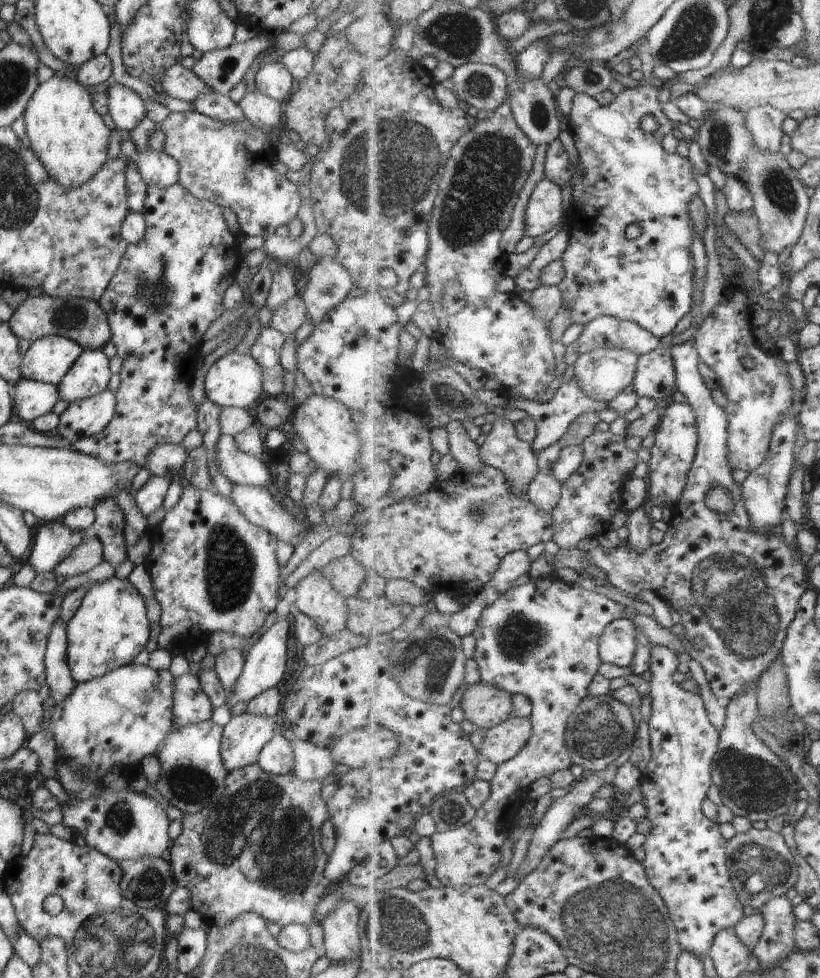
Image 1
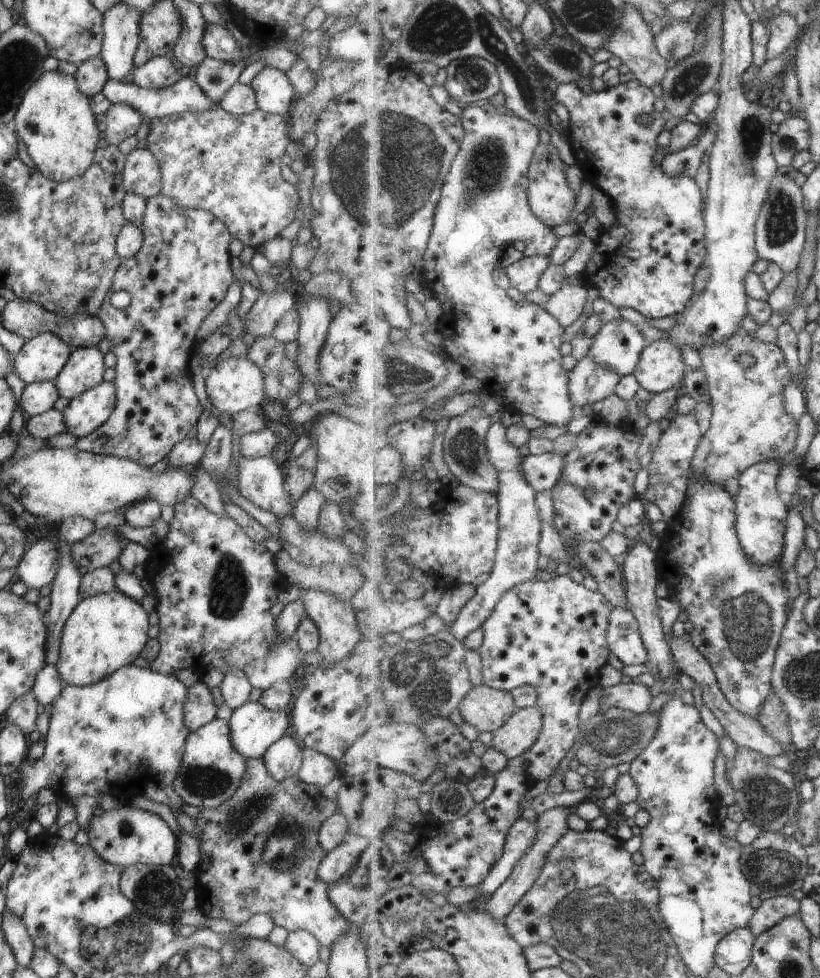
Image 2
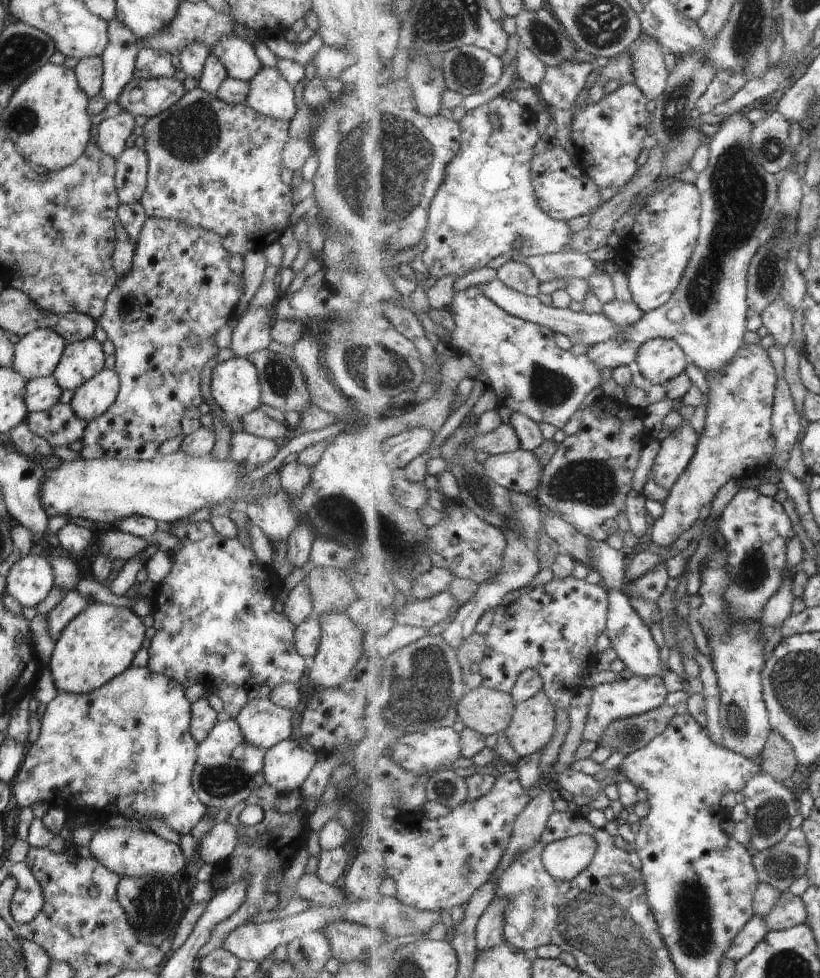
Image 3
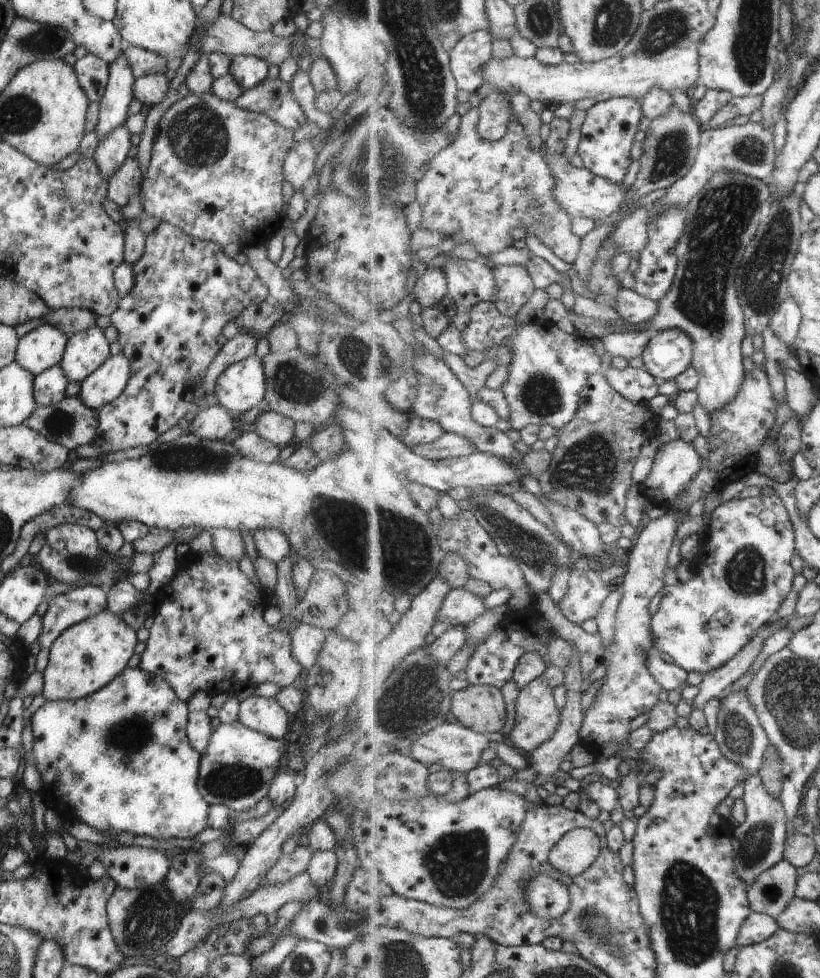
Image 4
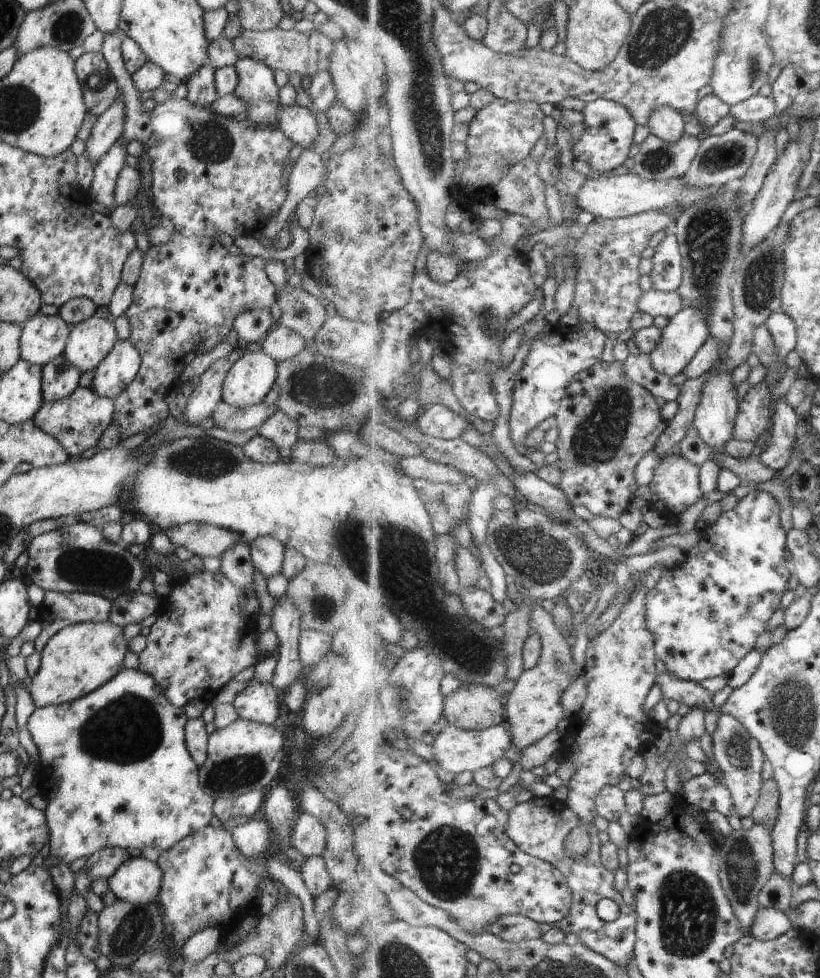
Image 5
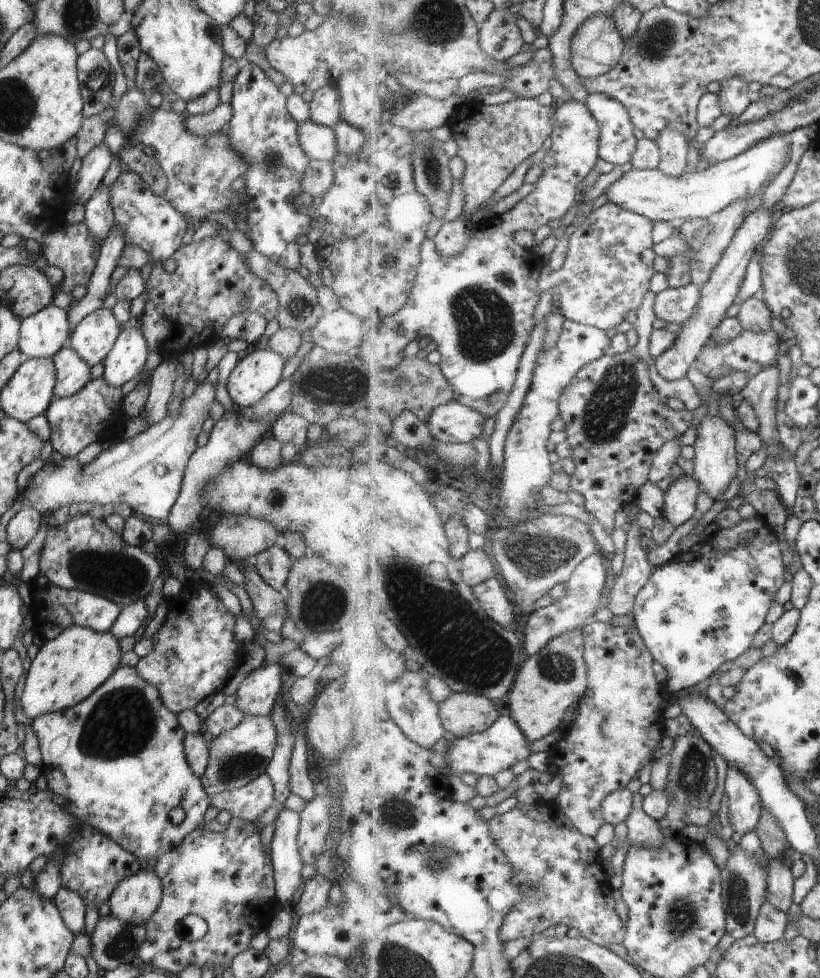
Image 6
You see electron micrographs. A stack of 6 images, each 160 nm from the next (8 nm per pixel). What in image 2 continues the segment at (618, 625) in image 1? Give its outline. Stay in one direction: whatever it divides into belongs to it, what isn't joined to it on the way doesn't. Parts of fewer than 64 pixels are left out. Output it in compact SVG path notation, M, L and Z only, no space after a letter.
M614 607L608 630L608 646L612 654L627 667L648 664L649 655L640 624L625 607Z

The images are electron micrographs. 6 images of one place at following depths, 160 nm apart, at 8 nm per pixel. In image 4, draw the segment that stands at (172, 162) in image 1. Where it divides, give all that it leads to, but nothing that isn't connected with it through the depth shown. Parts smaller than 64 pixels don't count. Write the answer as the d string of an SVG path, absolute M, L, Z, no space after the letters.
M125 157L119 168L108 178L106 198L122 207L140 190L142 172L134 157Z

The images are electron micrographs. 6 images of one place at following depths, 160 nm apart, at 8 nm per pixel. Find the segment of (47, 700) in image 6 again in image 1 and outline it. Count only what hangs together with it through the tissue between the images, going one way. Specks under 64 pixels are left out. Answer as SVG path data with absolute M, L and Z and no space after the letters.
M113 575L102 582L90 582L77 610L65 624L66 661L76 683L129 664L144 649L149 638L149 621L144 598L125 579Z

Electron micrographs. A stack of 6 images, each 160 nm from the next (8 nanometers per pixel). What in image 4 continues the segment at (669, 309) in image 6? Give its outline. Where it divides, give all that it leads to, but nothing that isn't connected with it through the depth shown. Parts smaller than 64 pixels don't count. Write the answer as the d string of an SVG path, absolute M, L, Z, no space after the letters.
M621 289L615 311L627 323L646 322L658 314L660 301L654 301L633 289Z

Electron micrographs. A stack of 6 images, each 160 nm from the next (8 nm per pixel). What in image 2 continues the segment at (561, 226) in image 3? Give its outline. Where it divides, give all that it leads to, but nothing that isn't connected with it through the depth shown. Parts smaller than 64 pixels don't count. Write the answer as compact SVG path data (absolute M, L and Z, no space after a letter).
M481 101L478 104L465 106L462 116L463 126L466 129L465 137L462 137L460 144L460 151L452 162L450 172L447 173L445 184L441 198L438 202L438 208L434 216L434 230L430 236L430 244L427 247L427 252L423 258L423 268L425 270L425 286L434 290L433 295L436 300L441 304L443 315L440 319L439 327L441 335L444 337L443 347L446 352L455 360L461 368L463 368L464 374L473 374L477 379L483 383L483 388L488 389L493 396L499 395L505 399L505 409L518 413L520 415L530 414L533 417L539 419L543 424L555 424L565 425L569 424L573 420L573 401L570 395L570 372L567 372L561 364L563 360L563 354L561 354L561 336L565 332L565 327L559 322L558 318L555 318L543 305L535 304L532 301L517 302L510 297L510 294L505 292L505 289L500 288L495 284L493 280L493 272L499 264L499 256L503 254L503 250L508 246L511 246L515 240L522 240L529 246L535 246L535 252L533 254L543 254L551 256L555 247L558 245L558 238L552 229L549 228L544 222L541 222L534 211L530 207L530 199L528 198L528 192L530 186L530 166L534 160L534 154L540 145L539 142L539 129L533 126L530 122L520 119L515 116L512 110L509 110L505 104L499 107L493 107L493 104L489 104L489 101Z

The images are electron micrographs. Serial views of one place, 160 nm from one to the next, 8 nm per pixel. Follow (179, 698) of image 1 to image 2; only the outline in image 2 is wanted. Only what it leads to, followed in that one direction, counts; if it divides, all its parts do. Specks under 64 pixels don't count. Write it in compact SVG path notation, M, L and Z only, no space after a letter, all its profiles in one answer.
M197 680L191 684L186 692L182 708L183 724L191 732L215 717L216 708L209 688Z

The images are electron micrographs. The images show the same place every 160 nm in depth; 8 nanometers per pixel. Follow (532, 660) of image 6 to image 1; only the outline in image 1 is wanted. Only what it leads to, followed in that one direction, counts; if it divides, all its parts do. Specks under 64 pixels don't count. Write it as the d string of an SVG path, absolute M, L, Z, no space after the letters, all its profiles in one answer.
M511 717L485 731L480 746L481 758L499 765L515 758L532 735L530 718Z

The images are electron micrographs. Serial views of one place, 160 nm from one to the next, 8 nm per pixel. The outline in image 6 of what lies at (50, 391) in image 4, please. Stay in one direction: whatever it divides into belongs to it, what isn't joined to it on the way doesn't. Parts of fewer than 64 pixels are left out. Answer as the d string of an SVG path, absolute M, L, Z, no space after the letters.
M63 346L50 356L55 369L55 384L52 388L51 400L75 394L89 380L91 368L69 346Z

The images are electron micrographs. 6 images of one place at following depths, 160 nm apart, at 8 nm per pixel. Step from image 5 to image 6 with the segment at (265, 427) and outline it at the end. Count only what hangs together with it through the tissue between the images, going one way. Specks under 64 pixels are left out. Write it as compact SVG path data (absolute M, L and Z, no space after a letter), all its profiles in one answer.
M285 410L270 424L271 434L281 444L291 443L293 446L302 448L307 440L305 432L309 423L300 416Z

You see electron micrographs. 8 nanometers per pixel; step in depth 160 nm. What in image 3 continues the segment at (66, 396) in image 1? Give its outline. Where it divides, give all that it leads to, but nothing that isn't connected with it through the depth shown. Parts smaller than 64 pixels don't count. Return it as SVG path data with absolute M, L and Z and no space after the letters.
M92 337L65 345L51 376L61 390L74 391L102 368L106 355Z

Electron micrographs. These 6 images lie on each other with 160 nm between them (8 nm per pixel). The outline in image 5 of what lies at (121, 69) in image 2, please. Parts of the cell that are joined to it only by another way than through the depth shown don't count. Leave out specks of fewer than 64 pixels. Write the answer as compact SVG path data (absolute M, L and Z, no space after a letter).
M118 93L101 114L98 114L97 120L92 126L89 136L84 140L84 151L92 165L98 164L98 160L104 152L120 138L124 123L124 100Z

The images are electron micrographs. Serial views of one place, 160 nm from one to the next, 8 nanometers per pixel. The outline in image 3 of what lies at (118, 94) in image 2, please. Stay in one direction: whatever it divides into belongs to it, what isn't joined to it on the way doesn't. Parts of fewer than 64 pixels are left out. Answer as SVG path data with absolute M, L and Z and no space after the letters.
M167 77L154 79L132 78L121 89L117 104L133 116L149 117L169 108L185 94L181 81Z

